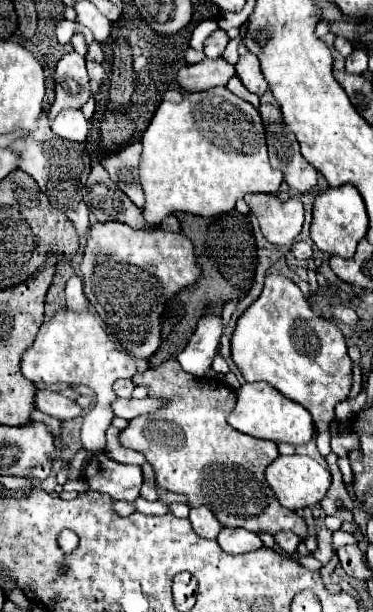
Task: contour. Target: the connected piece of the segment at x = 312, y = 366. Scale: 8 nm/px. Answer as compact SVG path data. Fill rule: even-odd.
M267 275L265 277L265 287L259 295L257 301L253 301L243 315L237 319L235 331L231 335L231 359L245 377L245 381L267 381L273 385L277 391L281 391L285 397L301 403L305 409L311 411L313 421L319 429L317 433L317 447L323 457L331 453L329 447L329 423L333 421L335 405L343 399L349 397L351 387L353 387L353 361L347 355L347 343L341 333L341 329L325 319L315 315L311 309L311 303L307 297L301 293L301 289L287 277L283 275Z

